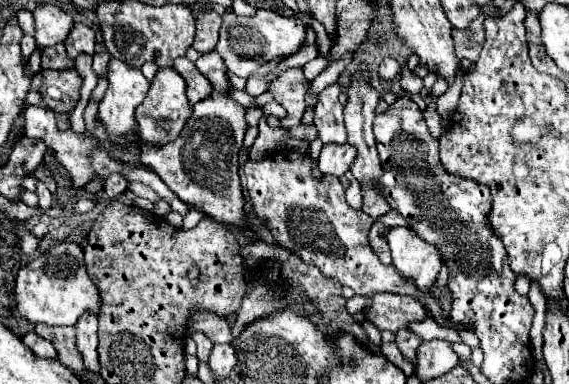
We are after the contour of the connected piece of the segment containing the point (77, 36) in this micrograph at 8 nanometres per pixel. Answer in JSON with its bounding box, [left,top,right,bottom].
[66,24,96,58]

